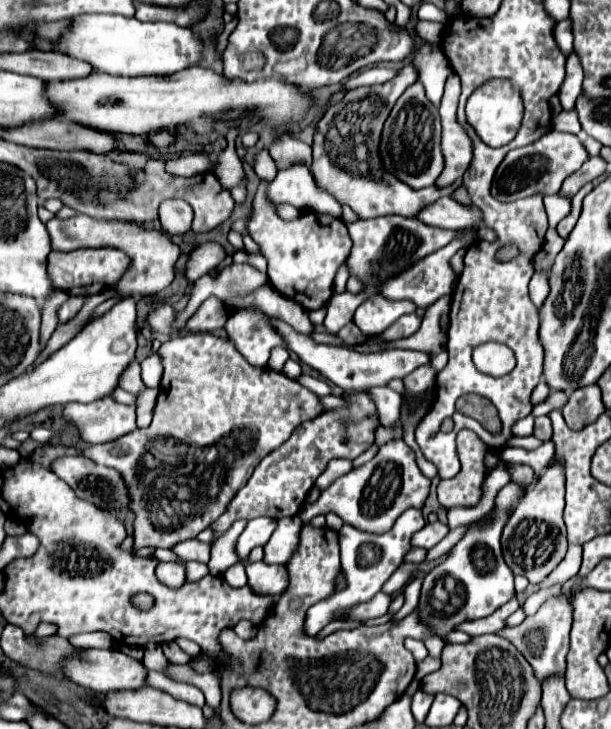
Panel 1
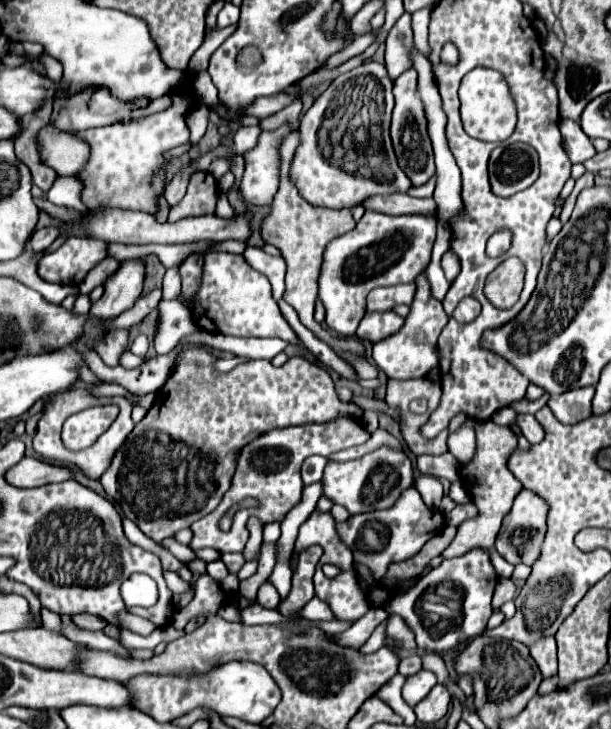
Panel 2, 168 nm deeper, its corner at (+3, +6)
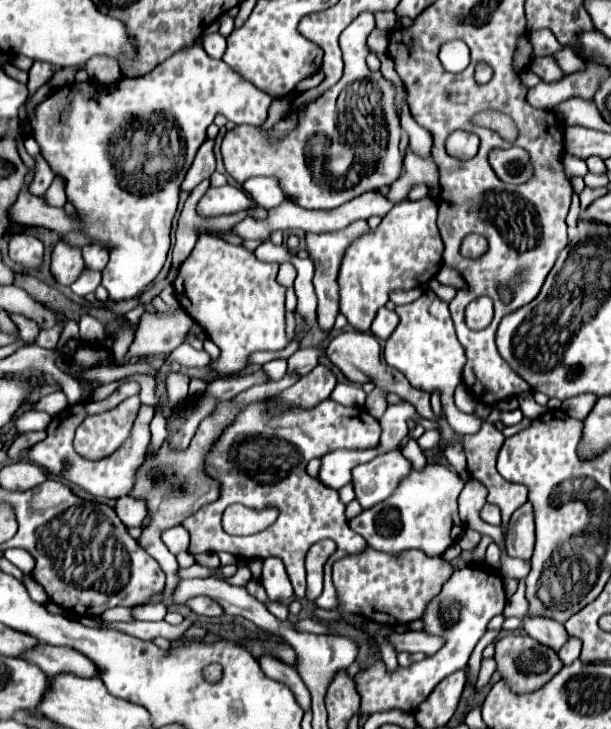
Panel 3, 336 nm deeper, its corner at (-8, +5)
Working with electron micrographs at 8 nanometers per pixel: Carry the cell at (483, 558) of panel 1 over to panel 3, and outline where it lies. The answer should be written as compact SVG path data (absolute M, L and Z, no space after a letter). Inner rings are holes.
M469 565L453 571L449 581L443 585L443 591L435 595L421 621L423 621L423 631L429 635L443 637L445 645L425 661L411 665L407 669L397 669L395 673L387 673L383 661L377 661L373 667L363 669L355 681L359 681L359 691L363 697L361 713L375 713L375 711L385 711L385 709L403 709L403 711L413 711L417 705L435 689L439 681L443 681L447 675L465 669L469 655L477 641L485 635L489 621L503 613L503 607L507 603L505 587L503 587L503 577L491 569ZM457 607L457 615L451 613L451 609Z

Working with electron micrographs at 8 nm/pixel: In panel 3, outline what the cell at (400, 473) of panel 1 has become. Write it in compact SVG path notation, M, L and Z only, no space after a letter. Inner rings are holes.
M389 451L369 463L357 465L353 475L355 499L363 509L371 509L395 493L399 483L411 473L413 465L401 451Z

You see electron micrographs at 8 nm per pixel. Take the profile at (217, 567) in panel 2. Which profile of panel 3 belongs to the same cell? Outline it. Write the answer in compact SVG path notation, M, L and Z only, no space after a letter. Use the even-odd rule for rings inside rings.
M193 565L189 569L179 569L179 575L181 579L187 579L187 577L215 577L219 575L219 569L211 569L211 567L203 567L203 565Z

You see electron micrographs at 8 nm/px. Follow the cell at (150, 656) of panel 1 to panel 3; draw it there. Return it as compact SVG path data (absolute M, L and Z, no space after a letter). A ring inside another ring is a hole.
M115 607L115 609L107 609L107 613L101 615L103 621L125 621L125 623L133 623L135 617L133 617L133 611L127 609L127 607Z

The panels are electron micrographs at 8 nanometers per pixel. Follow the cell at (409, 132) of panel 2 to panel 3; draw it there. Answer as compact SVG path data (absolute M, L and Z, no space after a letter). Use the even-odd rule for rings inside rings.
M407 147L405 151L405 161L403 161L403 179L395 181L395 185L391 185L391 197L395 197L395 201L399 201L399 197L405 197L413 185L417 183L425 183L425 185L433 185L435 189L439 189L439 167L433 161L433 157L419 157L417 153L413 153L411 147Z

